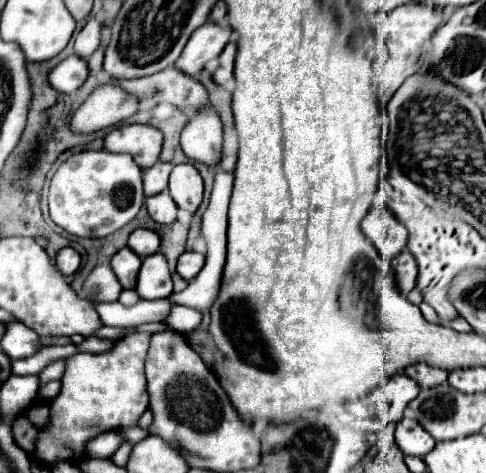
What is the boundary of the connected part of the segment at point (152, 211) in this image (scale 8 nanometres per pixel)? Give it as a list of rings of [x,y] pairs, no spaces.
[[[159,193],[147,199],[147,209],[149,209],[149,217],[161,225],[171,225],[173,221],[177,221],[177,205],[171,199],[171,195]]]

